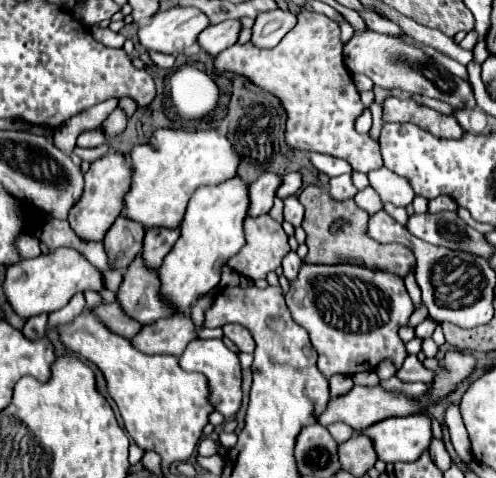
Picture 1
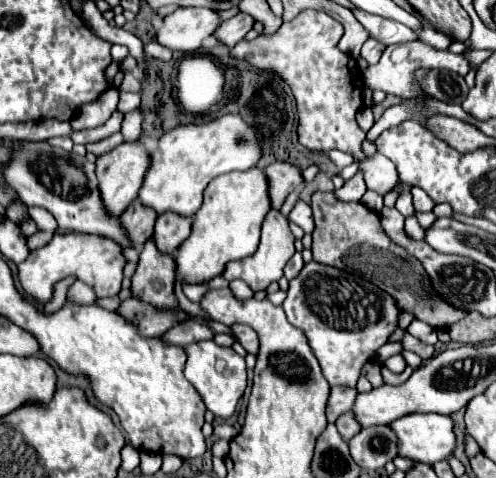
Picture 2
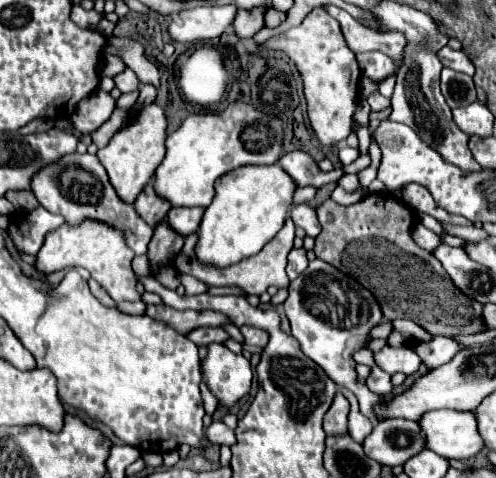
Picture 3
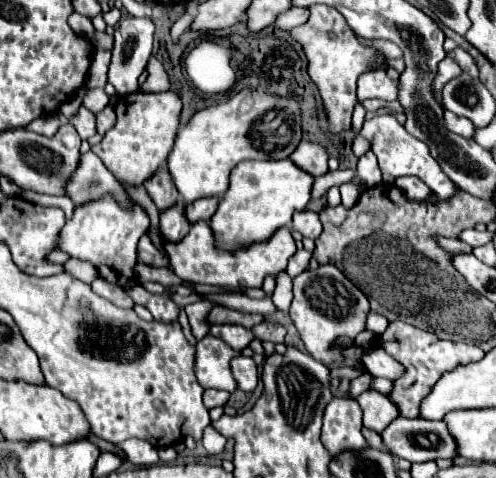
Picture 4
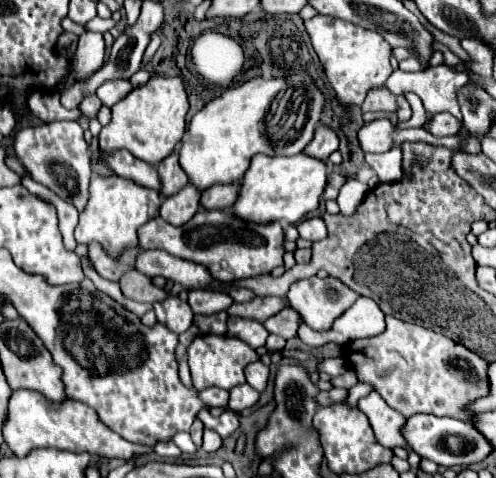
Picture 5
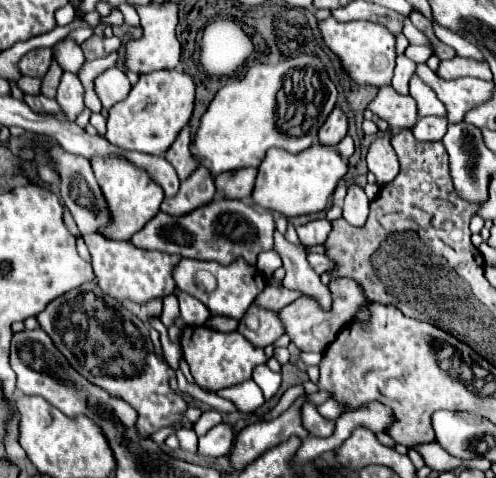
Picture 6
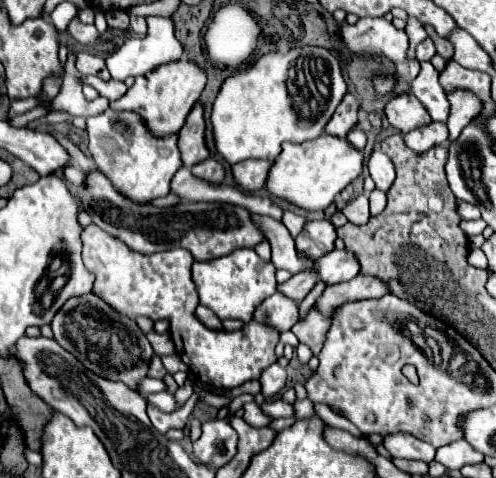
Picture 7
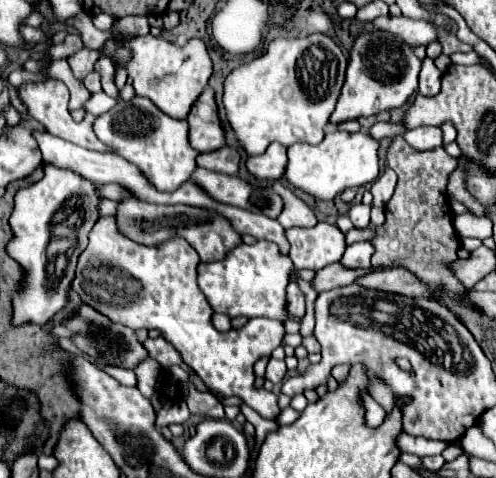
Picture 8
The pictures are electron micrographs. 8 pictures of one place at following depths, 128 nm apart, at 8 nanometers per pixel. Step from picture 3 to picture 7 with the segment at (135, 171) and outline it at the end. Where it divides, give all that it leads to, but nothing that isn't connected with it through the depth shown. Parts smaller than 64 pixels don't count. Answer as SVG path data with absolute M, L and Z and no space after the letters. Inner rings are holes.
M178 60L164 64L162 68L156 68L154 72L148 72L144 76L136 76L134 86L128 88L128 92L110 106L112 110L136 112L144 120L144 126L150 130L152 136L164 138L176 134L184 126L184 120L192 110L192 106L198 102L204 84L206 84L206 74L200 68L196 68L188 60Z

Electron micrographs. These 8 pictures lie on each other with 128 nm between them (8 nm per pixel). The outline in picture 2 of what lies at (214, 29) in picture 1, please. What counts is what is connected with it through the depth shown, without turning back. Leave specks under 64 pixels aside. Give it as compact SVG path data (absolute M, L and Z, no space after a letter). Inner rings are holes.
M240 12L240 14L236 14L234 18L222 22L222 24L216 28L214 36L216 36L224 46L232 48L236 42L240 42L240 40L244 38L244 34L252 28L252 24L254 24L254 18L248 16L248 14L244 14L244 12Z

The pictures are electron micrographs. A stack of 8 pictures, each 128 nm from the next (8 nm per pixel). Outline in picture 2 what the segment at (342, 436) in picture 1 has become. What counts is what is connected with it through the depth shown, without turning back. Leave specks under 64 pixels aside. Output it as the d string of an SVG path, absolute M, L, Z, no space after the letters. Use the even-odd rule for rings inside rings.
M348 412L342 414L334 424L336 424L338 432L344 436L344 440L350 440L354 434L360 432L360 424L356 424L356 420Z

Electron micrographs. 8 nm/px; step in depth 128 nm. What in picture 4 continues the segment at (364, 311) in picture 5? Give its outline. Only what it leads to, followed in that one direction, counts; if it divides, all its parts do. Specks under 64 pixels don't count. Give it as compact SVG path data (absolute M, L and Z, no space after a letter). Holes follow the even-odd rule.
M286 271L281 272L276 277L276 286L272 294L272 301L278 310L288 313L292 299L292 278ZM370 310L368 320L366 320L366 328L368 328L368 330L372 330L372 332L376 332L376 334L384 334L386 328L388 328L388 324L390 324L390 322L384 320L384 316L380 316L380 314L376 314L376 312Z

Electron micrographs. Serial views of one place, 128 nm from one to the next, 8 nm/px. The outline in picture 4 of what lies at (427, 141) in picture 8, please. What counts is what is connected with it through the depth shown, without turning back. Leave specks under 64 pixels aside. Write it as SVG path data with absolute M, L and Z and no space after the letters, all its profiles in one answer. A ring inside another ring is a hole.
M446 110L444 112L444 120L446 120L446 126L448 126L450 132L456 132L456 134L460 134L464 138L472 138L474 132L476 132L476 126L464 116L456 116L456 114Z

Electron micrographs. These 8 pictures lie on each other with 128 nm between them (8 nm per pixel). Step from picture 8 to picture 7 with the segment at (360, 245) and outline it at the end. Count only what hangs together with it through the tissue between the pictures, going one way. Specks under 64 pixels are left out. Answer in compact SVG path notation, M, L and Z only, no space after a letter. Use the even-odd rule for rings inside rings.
M332 250L332 252L328 252L328 256L322 256L320 260L316 260L316 264L318 264L320 278L326 284L336 284L336 282L342 282L342 280L350 280L360 270L360 266L356 264L354 254L348 252L348 250Z

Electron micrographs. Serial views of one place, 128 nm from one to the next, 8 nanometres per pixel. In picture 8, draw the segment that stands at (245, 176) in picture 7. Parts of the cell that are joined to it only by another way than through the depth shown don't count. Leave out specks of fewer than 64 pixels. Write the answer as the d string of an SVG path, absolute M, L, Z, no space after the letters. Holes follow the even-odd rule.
M272 144L264 154L246 160L246 170L258 180L278 180L286 168L286 148Z

